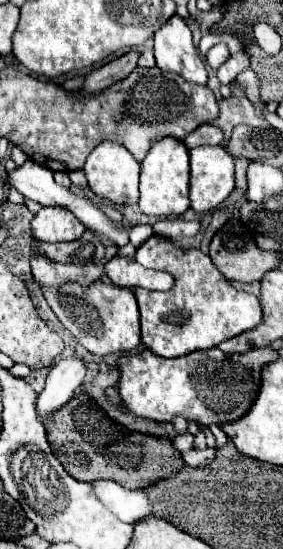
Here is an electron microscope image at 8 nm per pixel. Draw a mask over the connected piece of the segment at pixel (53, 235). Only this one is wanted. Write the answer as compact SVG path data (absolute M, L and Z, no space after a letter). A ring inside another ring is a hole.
M42 208L32 220L32 236L40 242L70 242L84 230L84 224L68 208Z

